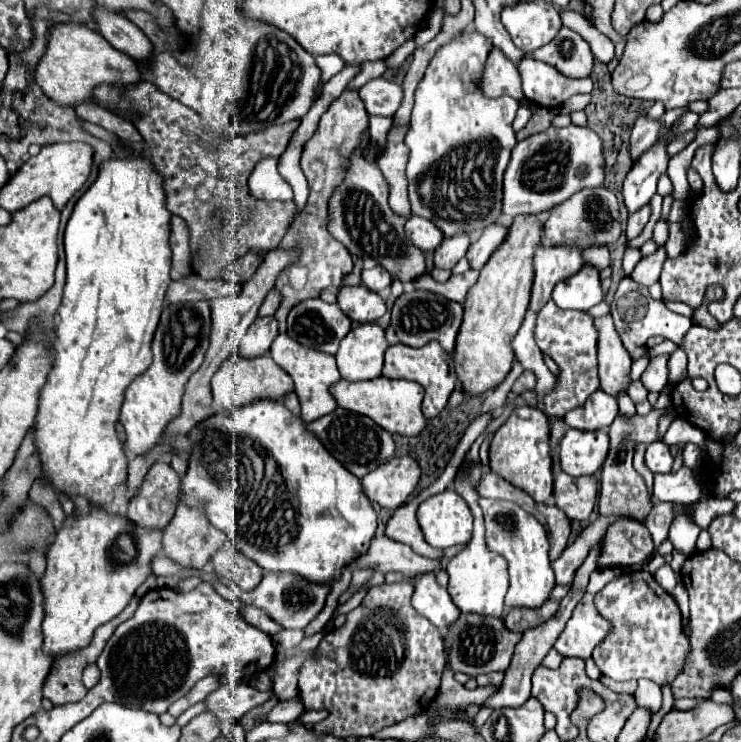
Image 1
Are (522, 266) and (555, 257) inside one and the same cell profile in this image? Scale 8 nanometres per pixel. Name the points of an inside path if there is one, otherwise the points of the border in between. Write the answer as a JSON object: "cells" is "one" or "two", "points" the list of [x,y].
{"cells":"two","points":[[529,307],[535,272],[533,259],[535,253],[537,252],[537,249],[541,247],[543,243]]}

